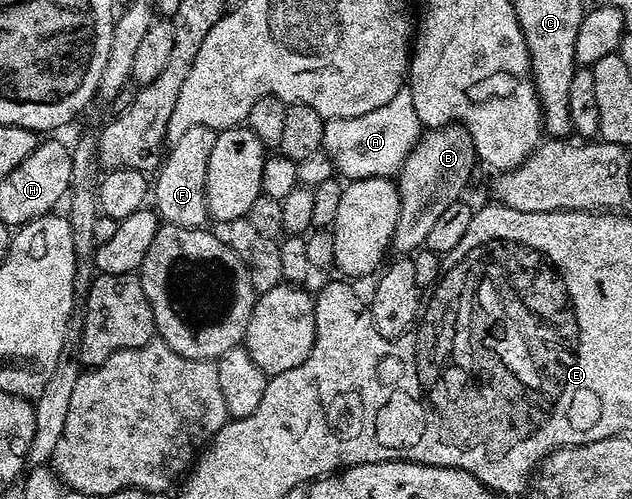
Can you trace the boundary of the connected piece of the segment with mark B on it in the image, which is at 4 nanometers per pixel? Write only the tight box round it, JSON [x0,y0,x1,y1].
[390,125,477,253]

